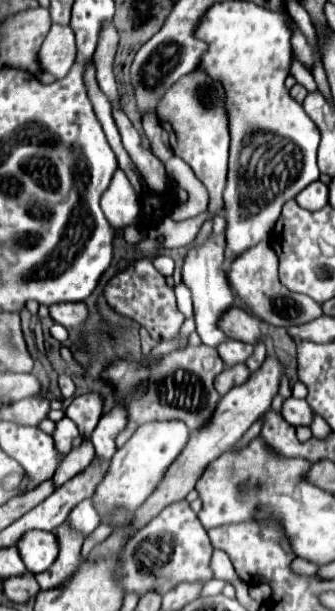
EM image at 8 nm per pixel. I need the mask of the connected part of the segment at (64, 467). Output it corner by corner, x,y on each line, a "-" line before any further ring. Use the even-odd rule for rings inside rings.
85,440
79,448
71,450
65,460
59,464
57,472
53,474
53,484
55,488
63,486
67,480
71,480
73,476
77,476
79,472
85,472
85,468
89,468
93,460
93,444
89,444
89,440

